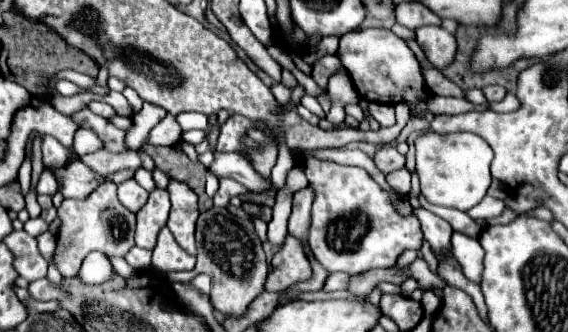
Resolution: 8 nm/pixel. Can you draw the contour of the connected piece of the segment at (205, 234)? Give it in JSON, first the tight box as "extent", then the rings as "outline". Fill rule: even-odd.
{"extent":[194,207,269,315],"outline":[[[212,207],[200,213],[196,221],[196,245],[198,245],[198,263],[194,273],[206,273],[212,279],[210,299],[212,305],[224,315],[242,315],[246,305],[264,291],[264,283],[269,273],[262,243],[255,234],[250,221],[232,215],[228,209]],[[252,243],[254,258],[252,261]]]}

